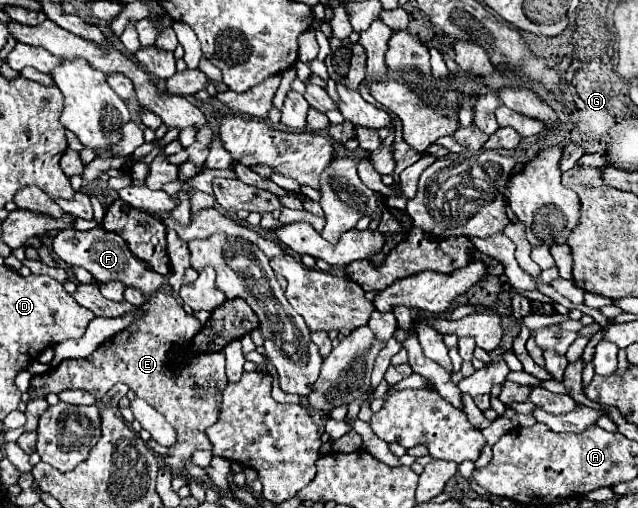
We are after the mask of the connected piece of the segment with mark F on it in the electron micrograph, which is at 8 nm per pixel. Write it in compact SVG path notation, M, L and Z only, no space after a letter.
M97 226L93 230L87 230L87 232L79 232L75 228L61 230L55 236L55 240L53 240L53 252L63 262L67 262L71 266L81 266L81 268L89 270L97 278L97 282L119 280L125 286L133 286L133 288L141 290L145 296L155 294L163 286L163 282L165 282L163 274L157 274L145 262L141 262L139 258L135 258L135 254L129 250L129 246L125 244L125 240L119 234L107 232L101 226Z

